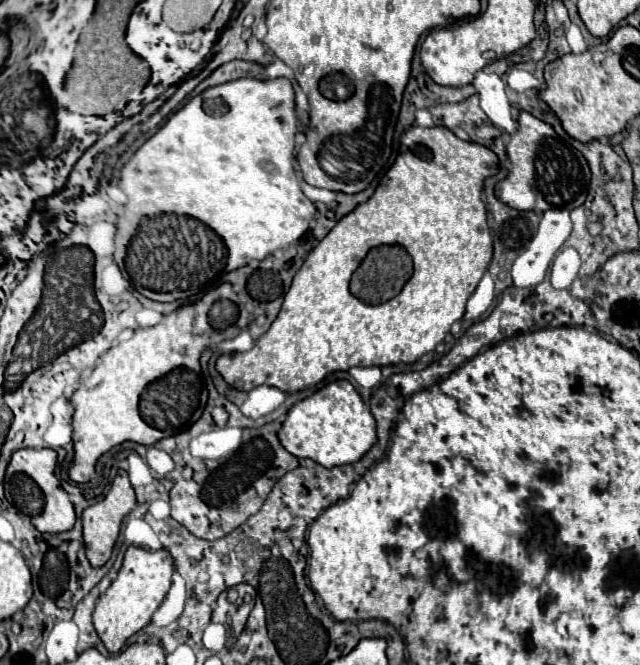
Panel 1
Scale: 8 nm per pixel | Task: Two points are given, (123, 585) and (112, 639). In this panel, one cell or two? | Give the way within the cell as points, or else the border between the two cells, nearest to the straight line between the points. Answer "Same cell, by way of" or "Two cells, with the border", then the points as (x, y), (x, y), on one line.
Same cell, by way of (111, 629)

